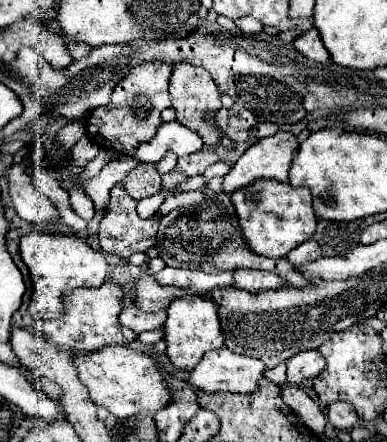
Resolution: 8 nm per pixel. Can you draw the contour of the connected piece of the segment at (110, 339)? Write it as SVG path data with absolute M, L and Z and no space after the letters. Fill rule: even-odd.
M105 281L99 289L73 289L67 295L67 309L61 319L37 321L35 329L45 333L55 345L75 351L97 351L107 345L129 345L137 333L119 323L119 311L125 301L125 287L117 281Z

